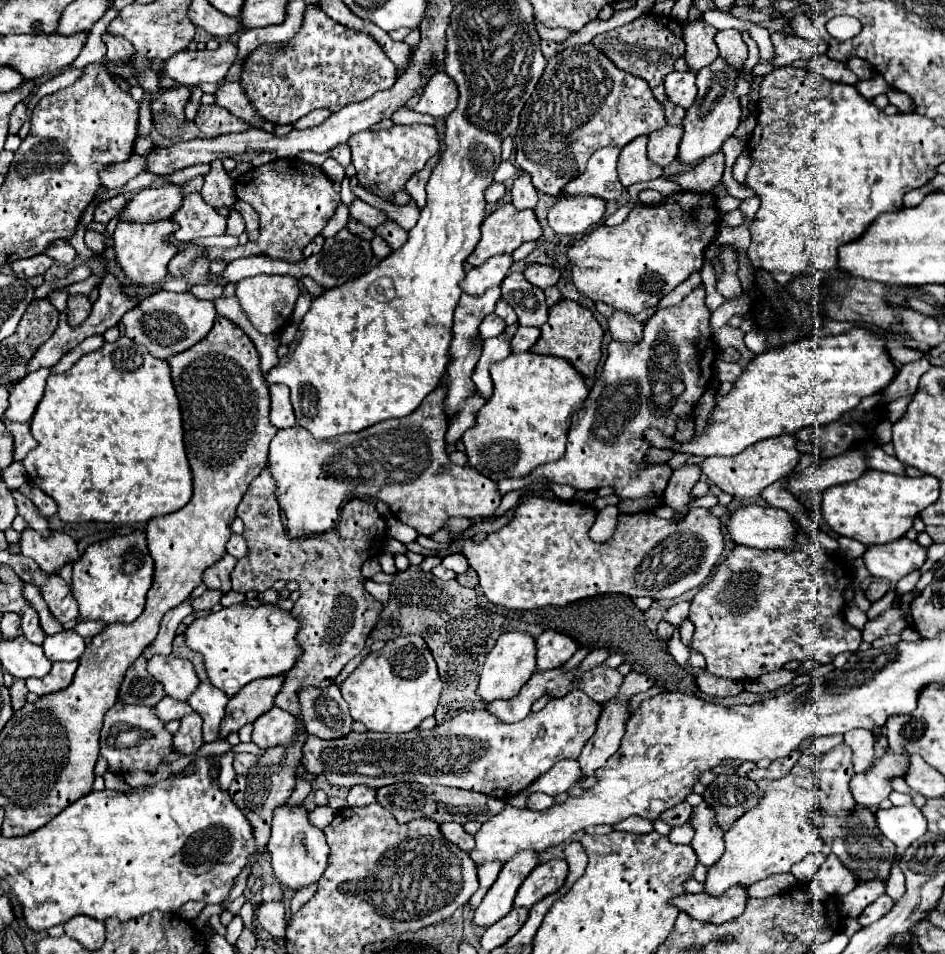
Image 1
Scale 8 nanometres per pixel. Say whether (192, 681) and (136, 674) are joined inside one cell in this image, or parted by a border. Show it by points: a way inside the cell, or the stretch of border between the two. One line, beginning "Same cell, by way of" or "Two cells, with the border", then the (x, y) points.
Two cells, with the border (147, 659), (148, 672), (156, 680), (159, 680), (164, 685), (164, 690), (166, 691), (167, 695)

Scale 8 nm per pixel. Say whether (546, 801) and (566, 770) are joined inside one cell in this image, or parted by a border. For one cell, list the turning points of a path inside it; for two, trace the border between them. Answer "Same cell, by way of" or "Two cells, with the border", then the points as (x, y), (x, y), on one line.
Two cells, with the border (527, 809), (527, 799), (530, 797), (530, 794), (535, 794), (536, 792), (543, 792), (544, 794), (549, 794), (550, 796), (554, 797)

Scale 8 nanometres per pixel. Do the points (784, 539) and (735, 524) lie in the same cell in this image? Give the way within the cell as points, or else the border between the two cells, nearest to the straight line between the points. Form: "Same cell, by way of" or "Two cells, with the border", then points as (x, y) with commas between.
Same cell, by way of (762, 526)

